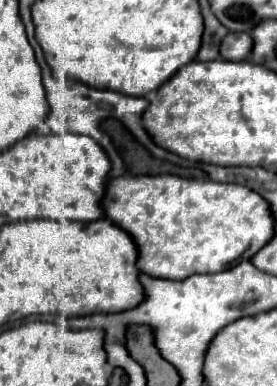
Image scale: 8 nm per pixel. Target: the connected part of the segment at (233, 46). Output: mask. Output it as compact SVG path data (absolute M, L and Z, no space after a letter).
M228 33L220 43L220 57L228 61L244 61L252 49L248 33Z

